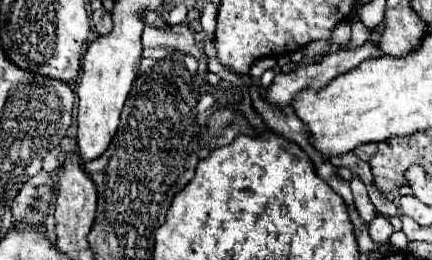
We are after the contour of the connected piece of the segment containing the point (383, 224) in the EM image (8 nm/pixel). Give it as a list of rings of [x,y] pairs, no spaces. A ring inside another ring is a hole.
[[[376,216],[376,218],[374,218],[374,222],[370,224],[368,232],[370,232],[370,238],[372,238],[376,244],[386,244],[386,242],[388,242],[388,238],[392,236],[394,228],[392,228],[392,224],[390,224],[386,218]]]

